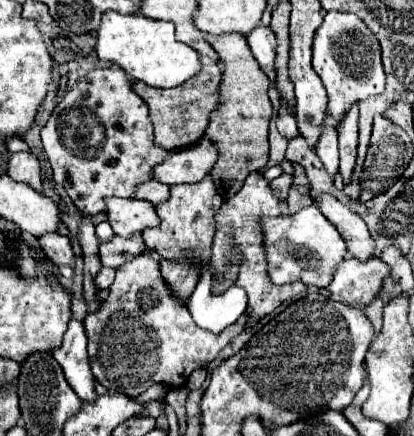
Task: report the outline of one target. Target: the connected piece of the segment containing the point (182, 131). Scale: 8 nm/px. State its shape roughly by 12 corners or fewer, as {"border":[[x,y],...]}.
{"border":[[220,67],[172,89],[140,81],[154,139],[168,151],[204,137],[218,99]]}

